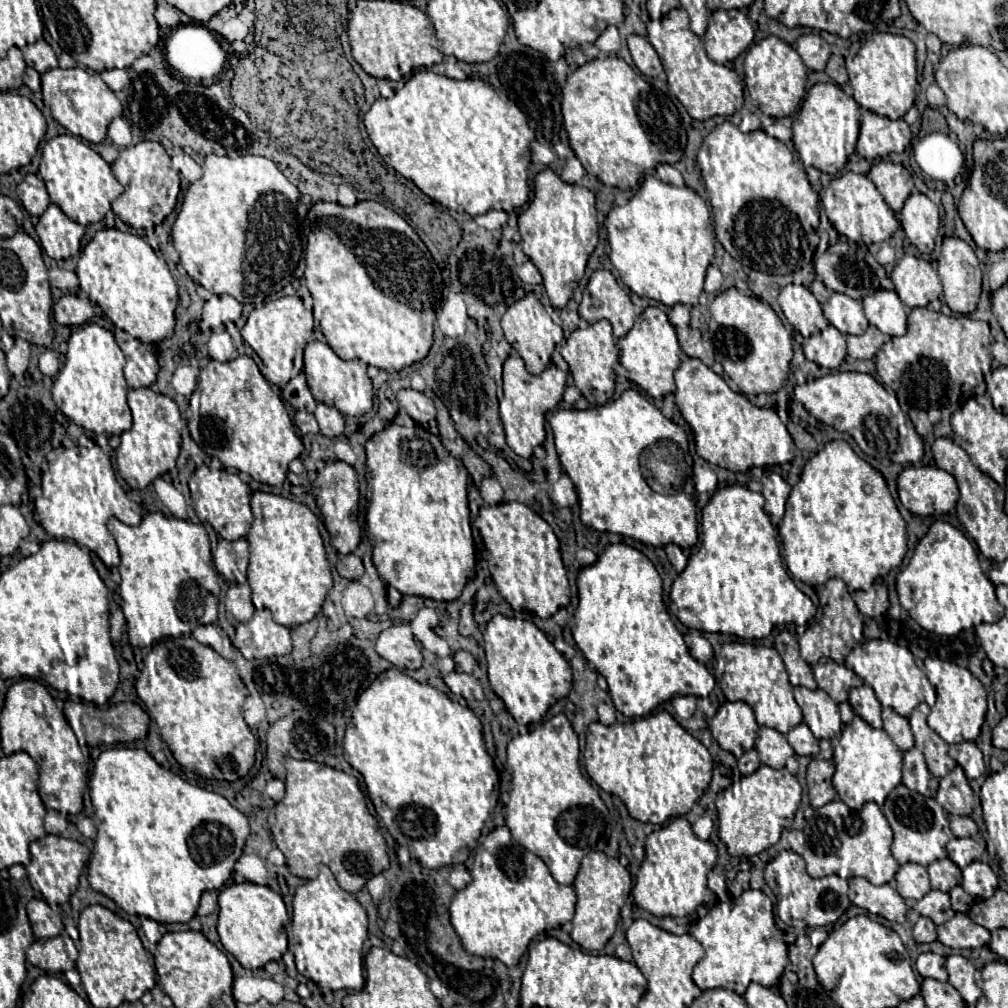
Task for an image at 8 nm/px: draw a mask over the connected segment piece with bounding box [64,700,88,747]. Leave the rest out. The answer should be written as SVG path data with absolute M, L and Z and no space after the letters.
M74 700L66 702L66 706L64 706L66 720L70 722L70 726L72 726L72 730L74 730L74 734L76 734L76 738L81 747L88 746L86 744L86 732L84 731L83 720L83 717L86 715L86 706L86 702L74 702Z

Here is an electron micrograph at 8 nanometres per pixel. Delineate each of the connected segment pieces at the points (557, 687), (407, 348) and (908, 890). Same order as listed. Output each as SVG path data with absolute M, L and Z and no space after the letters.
M496 614L484 632L484 650L488 660L488 678L492 690L504 700L506 710L518 724L540 722L544 712L568 696L572 688L572 668L554 648L546 634L528 620Z
M364 200L350 208L332 202L318 202L306 216L306 238L304 278L313 298L314 319L320 322L330 348L342 360L358 358L364 364L390 374L422 360L434 340L432 298L434 290L442 286L442 276L438 264L414 228L392 208L374 200Z
M904 864L896 872L896 888L904 900L920 900L924 894L930 892L928 872L920 864Z

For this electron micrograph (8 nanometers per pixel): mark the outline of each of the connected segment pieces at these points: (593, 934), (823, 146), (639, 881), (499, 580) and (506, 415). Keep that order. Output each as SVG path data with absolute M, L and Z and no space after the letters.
M590 852L582 860L582 868L574 880L574 888L578 894L578 902L576 902L576 914L572 918L572 926L574 926L572 938L584 950L598 952L612 938L620 918L620 908L631 894L630 872L616 858L610 858L604 852Z
M834 82L814 84L792 122L792 130L792 142L804 166L814 166L826 174L836 174L838 170L842 170L848 156L856 148L860 130L860 106Z
M674 818L668 826L654 830L646 838L646 856L636 876L632 896L636 904L654 916L688 916L700 904L708 902L712 892L706 886L706 876L718 860L718 850L710 840L700 840L686 818Z
M502 502L496 506L482 506L480 514L476 518L476 526L480 530L480 536L484 540L486 553L484 559L488 562L490 574L494 584L498 586L500 594L504 600L514 608L514 610L528 610L538 614L540 618L550 618L556 610L568 606L571 599L571 589L566 570L562 564L560 544L546 520L542 520L534 510L520 502Z
M510 354L503 364L503 395L499 400L499 416L504 424L508 446L522 458L530 458L534 446L542 444L546 438L544 422L546 412L556 408L562 400L564 388L566 388L566 372L562 372L558 366L548 366L542 374L534 376L526 370L524 360L518 354Z

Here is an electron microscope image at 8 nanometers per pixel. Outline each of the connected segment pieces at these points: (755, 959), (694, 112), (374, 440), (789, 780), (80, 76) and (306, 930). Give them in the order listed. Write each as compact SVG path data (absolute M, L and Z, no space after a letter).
M746 890L734 900L715 903L696 924L692 936L704 948L704 958L692 972L692 980L700 990L728 988L742 996L750 982L762 986L778 984L788 964L788 945L774 924L772 900L760 890Z
M674 8L666 18L650 20L646 25L646 35L662 60L670 92L684 104L692 118L708 120L712 116L732 116L742 108L742 78L732 68L720 66L706 56L702 40L690 30L690 18L684 8Z
M388 424L366 442L366 535L370 540L372 562L382 580L400 594L422 596L436 602L456 600L474 571L475 547L468 510L468 472L454 458L438 436L420 426Z
M760 766L754 774L740 780L742 804L722 804L722 792L716 796L718 808L718 830L722 842L728 846L730 856L754 856L778 842L784 828L794 820L800 806L800 784L786 768L774 770Z
M74 66L74 68L54 68L42 74L42 95L46 108L50 108L54 120L64 126L70 134L84 138L86 142L102 142L112 118L122 114L122 104L114 92L104 84L98 72Z
M322 864L318 878L296 890L292 930L296 968L302 976L328 990L362 990L362 946L368 936L368 918L356 896L338 886L328 866Z

